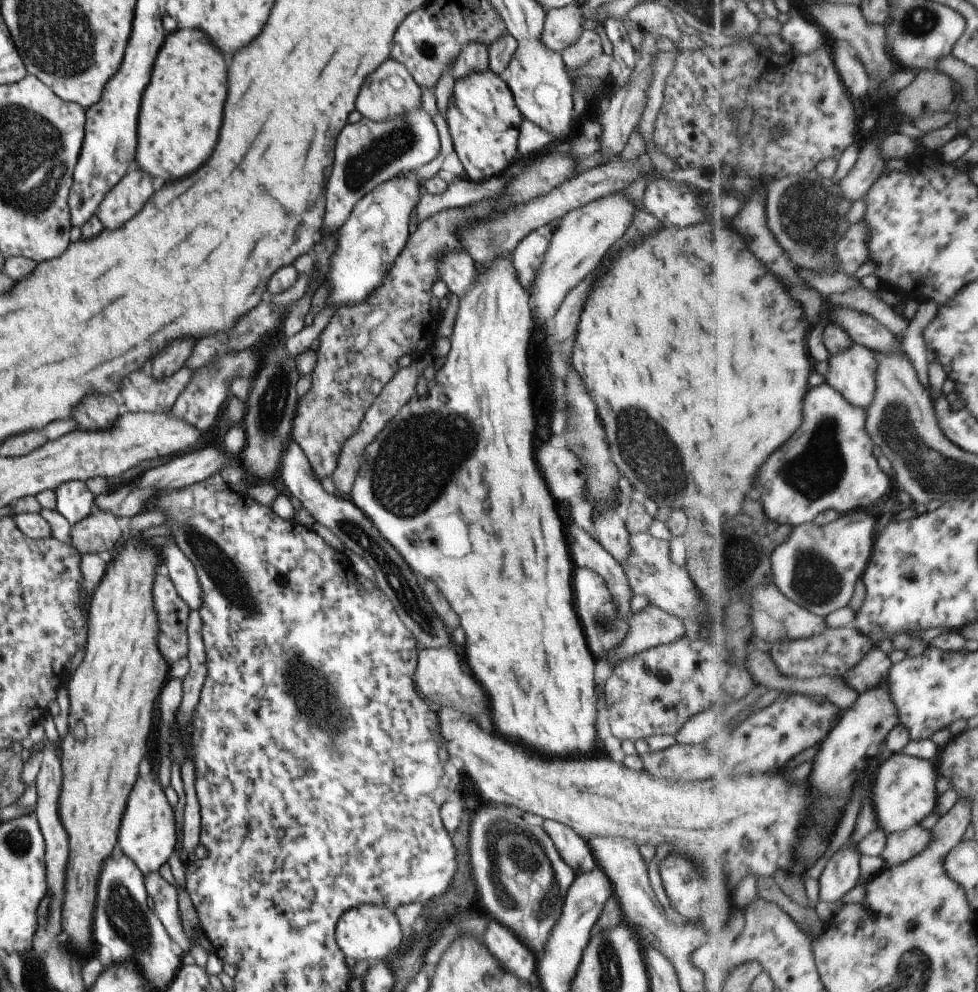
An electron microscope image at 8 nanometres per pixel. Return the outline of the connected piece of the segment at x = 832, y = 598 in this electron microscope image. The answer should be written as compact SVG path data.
M864 511L844 515L838 520L818 526L813 522L796 526L793 536L773 554L775 580L784 595L828 618L835 611L850 606L858 582L865 577L876 546L876 518Z

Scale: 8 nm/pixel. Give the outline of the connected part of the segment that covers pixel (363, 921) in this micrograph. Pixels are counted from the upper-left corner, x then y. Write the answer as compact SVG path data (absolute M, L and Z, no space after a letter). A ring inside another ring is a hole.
M361 905L346 910L335 927L335 940L345 958L378 962L389 960L404 944L395 912L383 905Z

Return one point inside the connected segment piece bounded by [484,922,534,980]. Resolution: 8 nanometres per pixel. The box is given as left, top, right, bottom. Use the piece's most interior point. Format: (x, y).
(516, 959)

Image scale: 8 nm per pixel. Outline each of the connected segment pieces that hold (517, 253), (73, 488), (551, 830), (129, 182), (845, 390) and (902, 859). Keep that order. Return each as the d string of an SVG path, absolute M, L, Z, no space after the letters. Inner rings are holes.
M533 231L522 238L522 241L511 253L517 278L527 292L529 292L529 286L542 265L548 246L549 240L542 236L540 232Z
M84 481L63 483L55 490L57 512L72 526L87 518L95 508L95 497Z
M544 819L544 827L557 849L559 858L572 867L574 872L580 873L598 866L588 842L578 836L573 829L549 819Z
M132 167L102 200L97 211L97 218L106 230L122 228L132 216L140 212L144 202L154 194L152 178Z
M854 344L846 353L833 356L831 370L826 375L829 384L838 390L854 407L868 411L877 398L877 375L880 366L876 354L866 346Z
M919 825L904 833L893 833L888 838L889 842L882 857L889 863L889 867L896 867L925 852L932 845L934 834L932 829Z

